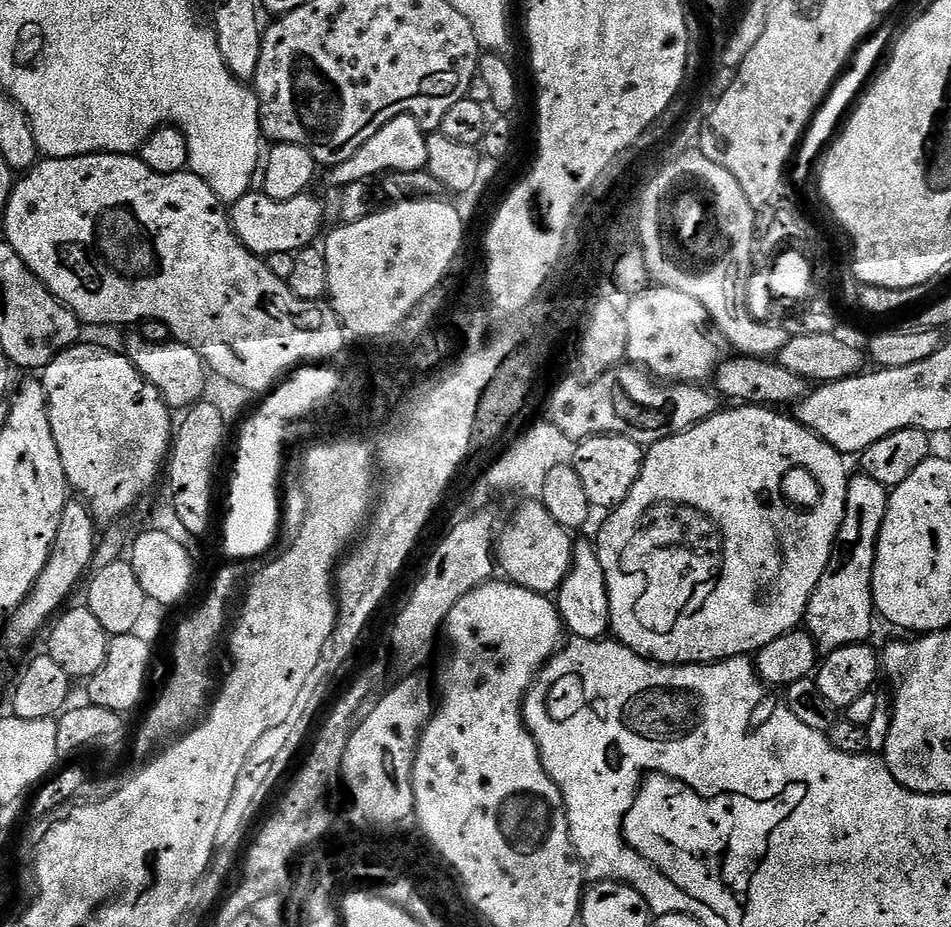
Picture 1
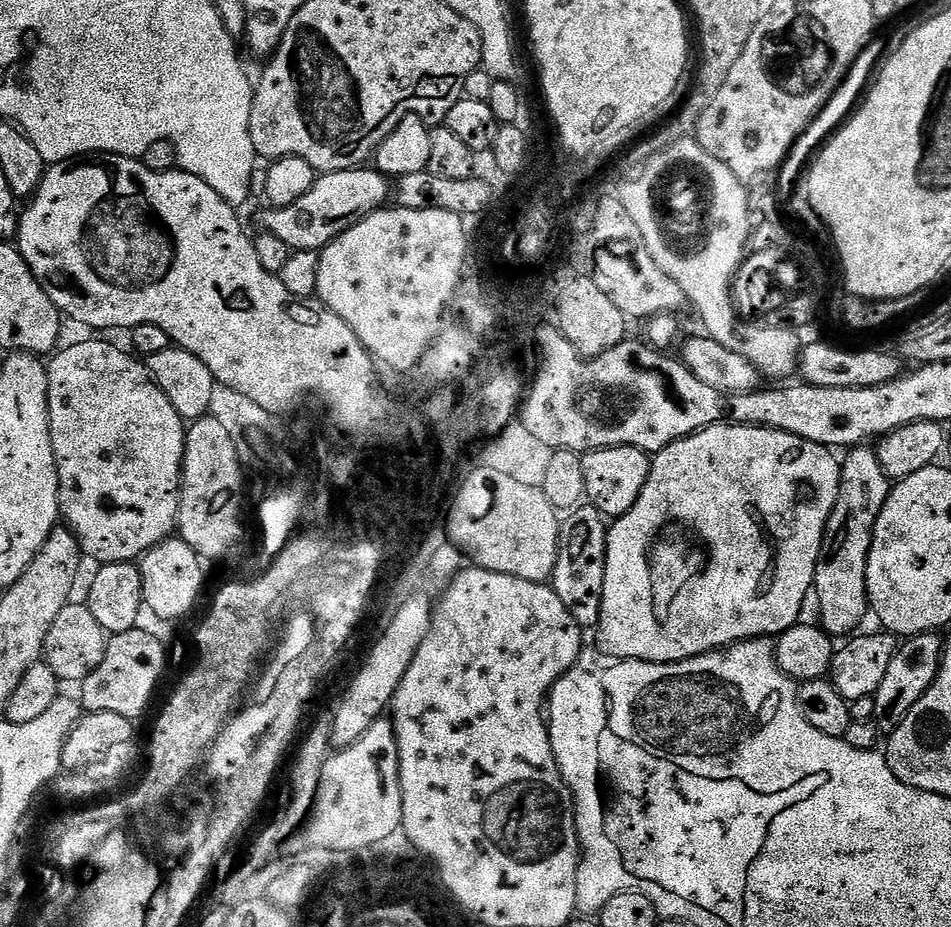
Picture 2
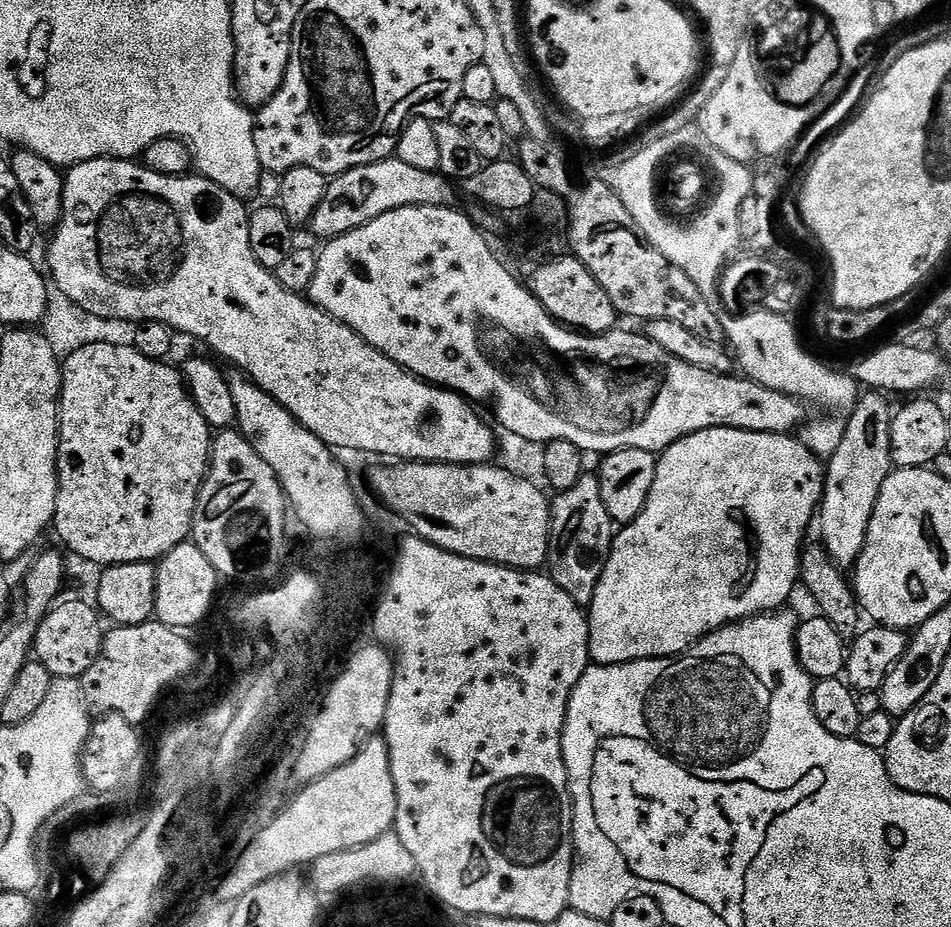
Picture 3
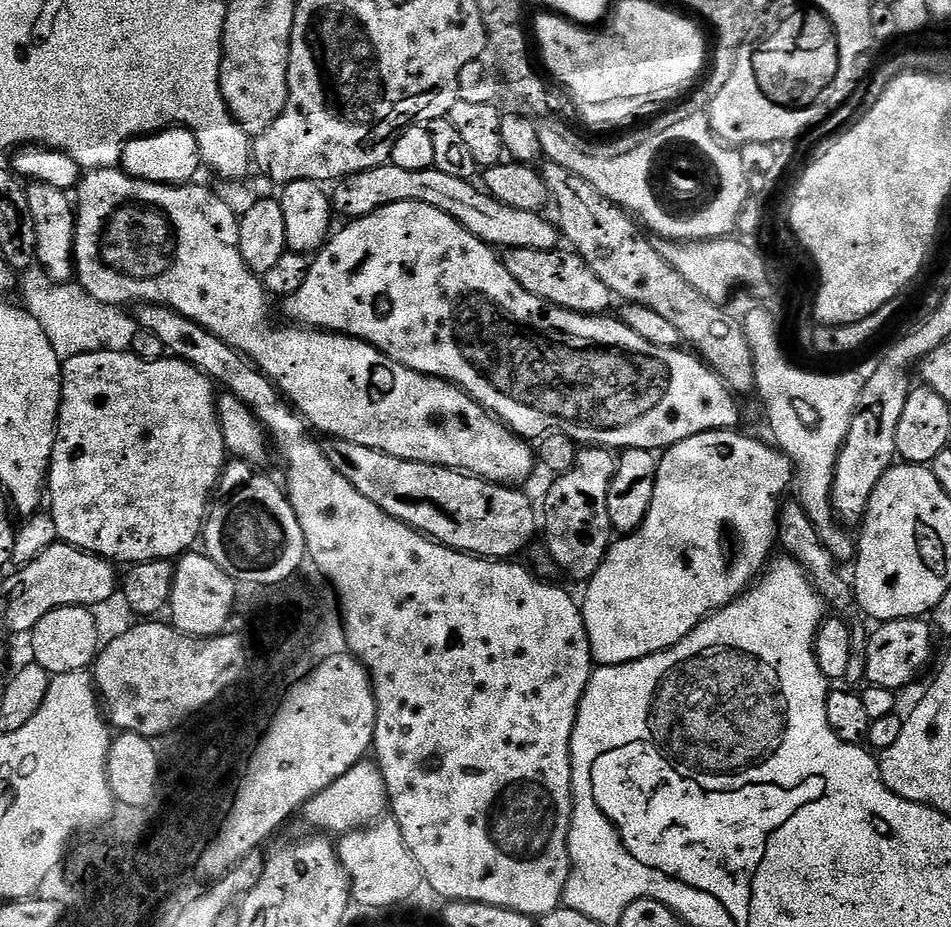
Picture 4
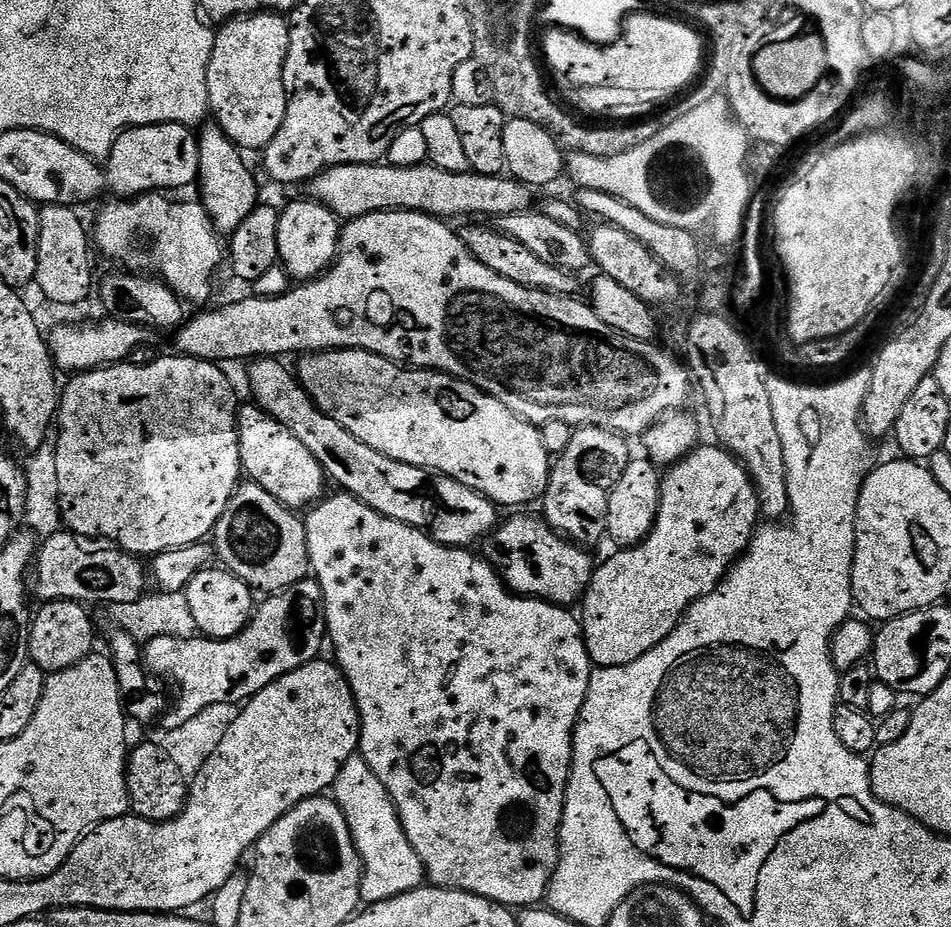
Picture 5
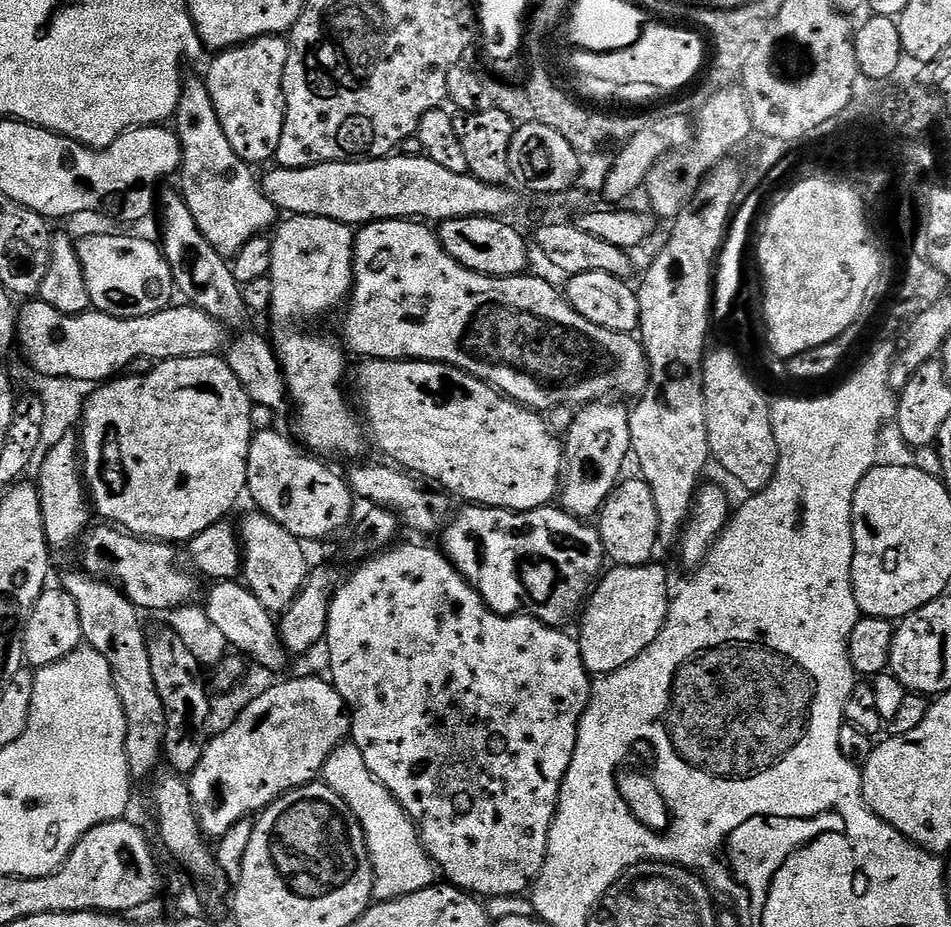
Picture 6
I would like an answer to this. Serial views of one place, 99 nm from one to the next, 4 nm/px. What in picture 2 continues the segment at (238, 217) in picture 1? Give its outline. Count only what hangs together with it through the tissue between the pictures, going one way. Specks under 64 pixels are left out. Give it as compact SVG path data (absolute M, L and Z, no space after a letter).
M368 167L317 175L314 186L310 186L310 190L306 190L306 194L302 194L302 198L298 198L294 204L268 210L264 216L263 231L282 238L282 242L286 242L286 246L293 250L323 250L334 238L353 228L359 220L365 220L371 212L381 211L389 203L389 177L375 167Z

